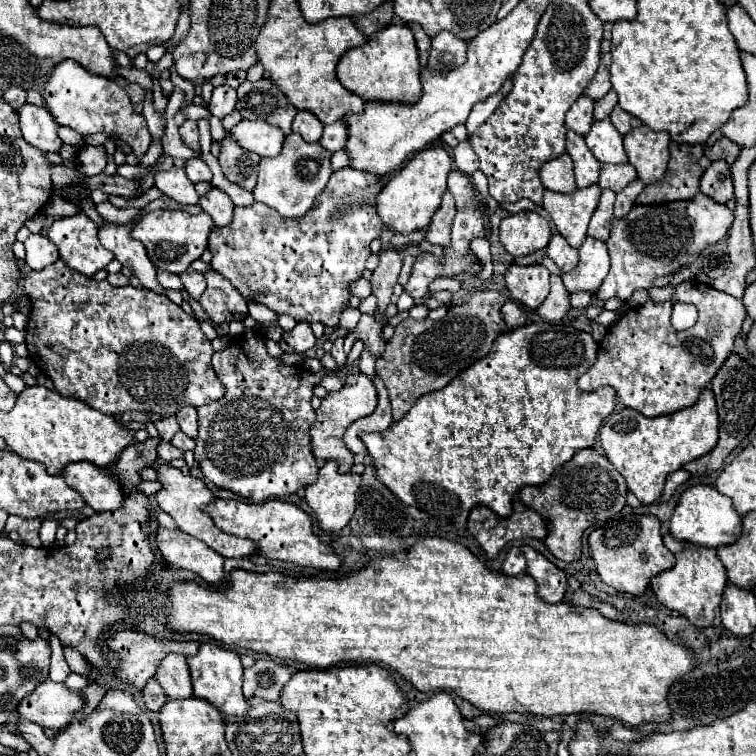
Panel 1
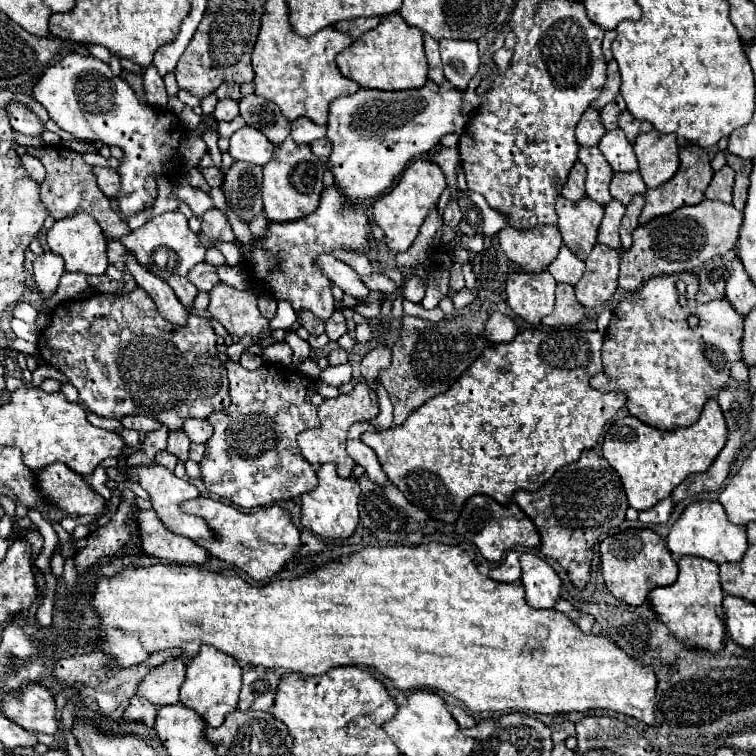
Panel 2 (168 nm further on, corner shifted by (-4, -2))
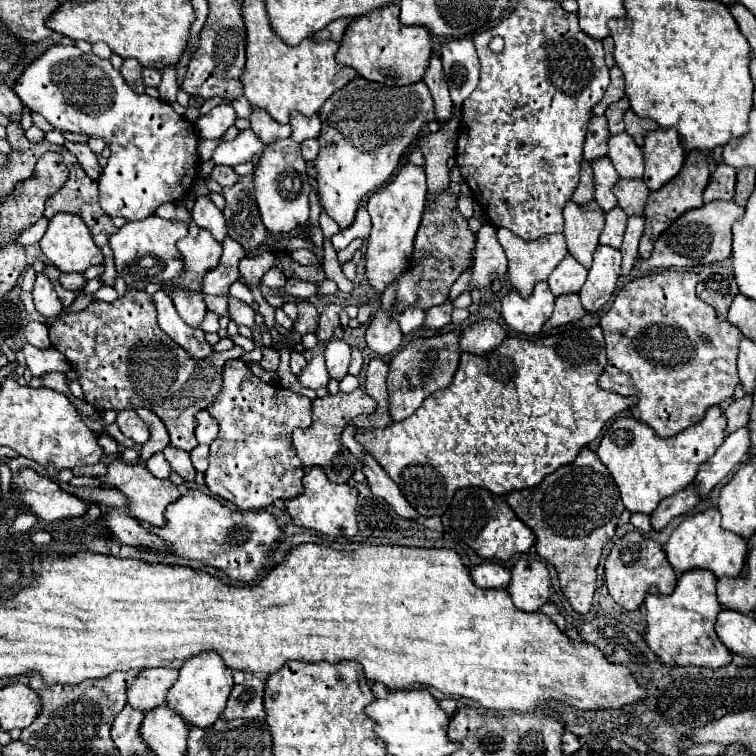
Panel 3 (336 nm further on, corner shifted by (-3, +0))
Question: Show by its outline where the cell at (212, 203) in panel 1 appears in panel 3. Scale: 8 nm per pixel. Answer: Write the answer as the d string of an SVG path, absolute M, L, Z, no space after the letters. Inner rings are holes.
M190 222L188 236L182 238L176 246L184 258L184 270L172 282L190 290L200 290L200 282L206 270L212 270L220 262L222 242L218 242L208 230L202 230Z

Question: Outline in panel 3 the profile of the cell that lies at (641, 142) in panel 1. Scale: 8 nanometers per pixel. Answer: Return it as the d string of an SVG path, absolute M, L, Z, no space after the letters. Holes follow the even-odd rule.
M658 128L644 138L644 176L642 180L650 190L658 190L670 182L684 164L684 148L674 128Z

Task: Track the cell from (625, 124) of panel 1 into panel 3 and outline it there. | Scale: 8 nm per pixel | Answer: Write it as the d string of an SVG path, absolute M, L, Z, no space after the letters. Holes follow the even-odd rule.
M628 110L628 112L624 114L624 124L626 124L626 132L634 138L634 142L636 142L638 146L642 146L646 132L658 128L658 124L656 124L654 120L640 118L640 116L636 116L632 110Z

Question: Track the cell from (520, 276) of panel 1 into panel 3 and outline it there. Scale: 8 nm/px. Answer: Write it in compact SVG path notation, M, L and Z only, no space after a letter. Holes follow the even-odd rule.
M538 282L530 298L522 298L516 290L510 290L502 298L502 316L504 322L522 334L538 334L542 324L552 316L554 294L550 292L548 282Z

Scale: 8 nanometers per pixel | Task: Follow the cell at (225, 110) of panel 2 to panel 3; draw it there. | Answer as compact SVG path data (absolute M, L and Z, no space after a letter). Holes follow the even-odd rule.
M222 102L218 104L216 108L212 108L208 114L200 116L196 120L196 130L198 130L198 136L202 138L220 138L236 120L236 112L230 104Z

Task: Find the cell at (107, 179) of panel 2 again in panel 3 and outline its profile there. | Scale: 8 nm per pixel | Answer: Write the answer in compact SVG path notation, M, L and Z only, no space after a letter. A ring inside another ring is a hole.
M66 142L66 148L70 150L70 152L74 152L74 156L78 158L78 162L82 164L82 168L84 168L84 172L92 178L92 180L100 180L100 176L102 176L102 166L98 164L98 158L96 158L96 154L88 148L88 144L74 144L74 142Z

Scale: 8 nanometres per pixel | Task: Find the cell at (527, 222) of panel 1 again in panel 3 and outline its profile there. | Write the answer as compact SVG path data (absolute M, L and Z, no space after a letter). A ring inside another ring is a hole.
M498 228L496 236L498 236L498 242L500 242L500 246L504 248L504 252L508 256L508 276L510 276L512 288L518 290L524 298L532 294L532 288L534 288L536 282L548 280L548 276L558 266L558 262L568 254L566 242L564 242L564 234L550 234L550 236L526 242L526 240L518 238L514 232Z

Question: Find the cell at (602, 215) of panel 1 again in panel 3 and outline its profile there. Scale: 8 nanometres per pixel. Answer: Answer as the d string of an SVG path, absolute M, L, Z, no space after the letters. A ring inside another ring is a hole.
M620 206L606 212L606 224L604 224L604 230L600 234L600 244L620 248L622 236L624 236L624 230L626 230L626 220L628 220L628 216Z

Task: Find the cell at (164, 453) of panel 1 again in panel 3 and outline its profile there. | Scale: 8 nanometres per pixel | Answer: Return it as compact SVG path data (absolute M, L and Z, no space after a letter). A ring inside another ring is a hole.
M162 452L154 454L154 456L146 462L146 468L148 468L156 478L168 478L168 476L170 476L170 464L166 462L166 458L164 458Z

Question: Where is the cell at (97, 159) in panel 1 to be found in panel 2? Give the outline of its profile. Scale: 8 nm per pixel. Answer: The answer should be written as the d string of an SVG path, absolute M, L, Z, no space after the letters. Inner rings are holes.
M49 144L49 146L27 146L27 154L35 156L47 170L47 178L41 184L41 202L45 204L51 218L59 220L75 212L87 212L99 222L107 240L117 240L131 232L125 220L111 210L109 198L103 192L99 192L95 184L95 176L91 176L91 166L85 164L79 152L61 148L61 144L55 144L55 146Z

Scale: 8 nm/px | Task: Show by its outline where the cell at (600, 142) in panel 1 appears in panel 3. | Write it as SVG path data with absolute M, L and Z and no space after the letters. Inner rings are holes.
M626 132L614 134L608 140L608 158L618 170L620 178L642 178L644 174L642 150L634 144L632 136L628 136Z

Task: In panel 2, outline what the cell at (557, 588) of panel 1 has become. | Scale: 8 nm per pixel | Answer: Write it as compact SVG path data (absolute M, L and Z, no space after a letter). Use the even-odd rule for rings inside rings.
M521 554L521 584L525 588L525 600L531 608L553 608L559 600L561 578L557 572L535 554Z

